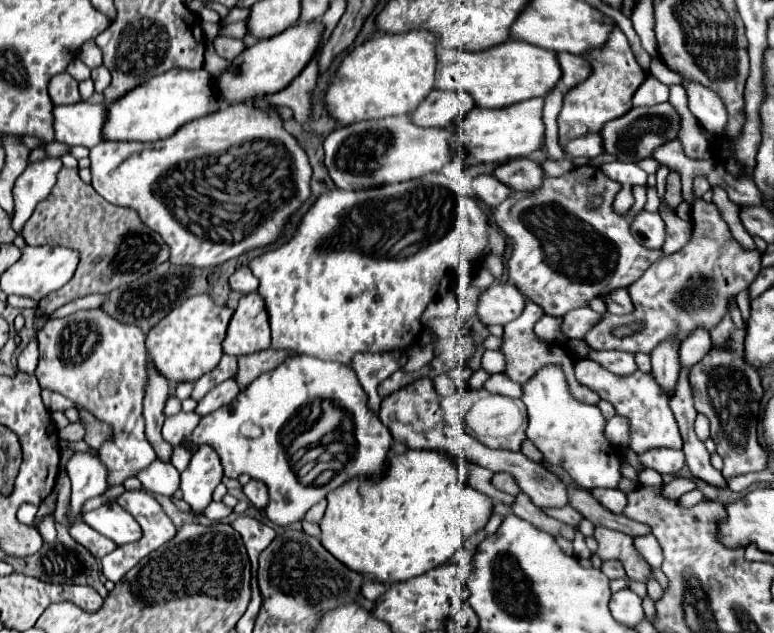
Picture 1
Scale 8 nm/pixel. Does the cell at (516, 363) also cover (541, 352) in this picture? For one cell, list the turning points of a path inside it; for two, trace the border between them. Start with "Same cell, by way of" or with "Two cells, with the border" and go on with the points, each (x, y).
Same cell, by way of (517, 358)

